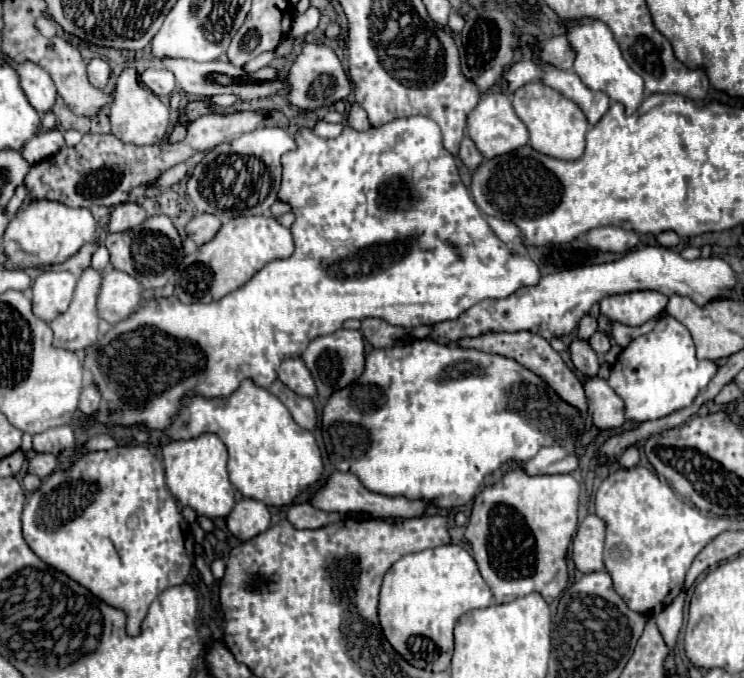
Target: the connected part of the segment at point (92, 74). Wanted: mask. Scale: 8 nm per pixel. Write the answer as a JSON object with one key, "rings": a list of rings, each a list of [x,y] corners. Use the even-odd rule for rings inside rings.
{"rings":[[[92,59],[88,63],[88,79],[96,89],[104,89],[108,83],[108,77],[110,77],[110,67],[106,61]]]}

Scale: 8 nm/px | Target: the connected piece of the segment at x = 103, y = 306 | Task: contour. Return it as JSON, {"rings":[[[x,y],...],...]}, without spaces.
{"rings":[[[110,269],[102,275],[102,289],[98,291],[98,317],[118,323],[138,307],[140,299],[140,283],[124,271]]]}

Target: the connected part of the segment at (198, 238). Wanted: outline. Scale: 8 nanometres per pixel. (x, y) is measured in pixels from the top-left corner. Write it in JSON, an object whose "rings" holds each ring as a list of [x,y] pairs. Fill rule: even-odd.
{"rings":[[[202,213],[202,215],[196,215],[196,217],[190,219],[190,223],[186,225],[186,233],[196,245],[204,245],[218,233],[220,225],[222,223],[220,223],[220,219],[216,215]]]}

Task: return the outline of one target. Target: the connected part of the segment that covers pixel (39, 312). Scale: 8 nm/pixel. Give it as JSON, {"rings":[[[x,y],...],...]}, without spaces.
{"rings":[[[44,271],[32,283],[34,315],[50,323],[64,313],[72,301],[76,277],[70,271]]]}

